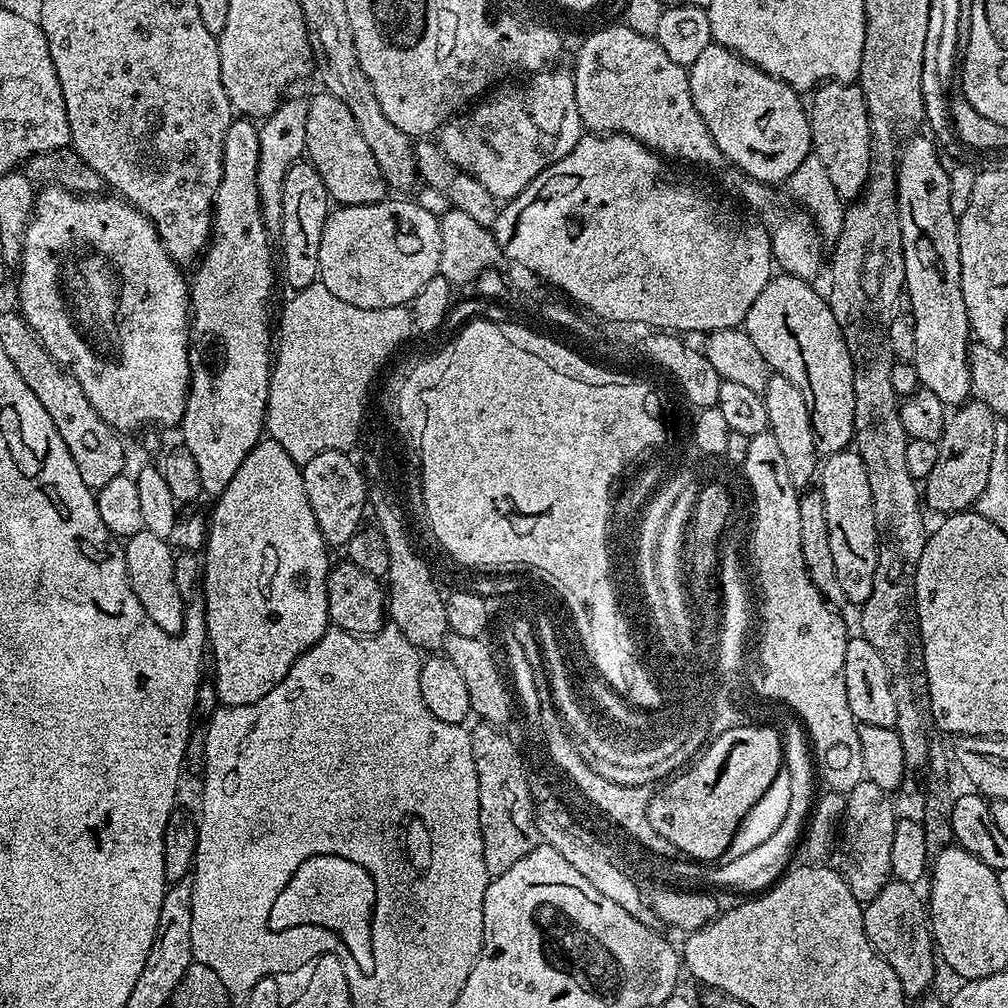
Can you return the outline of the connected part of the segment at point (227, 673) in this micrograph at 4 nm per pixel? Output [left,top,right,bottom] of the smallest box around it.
[202,438,330,708]

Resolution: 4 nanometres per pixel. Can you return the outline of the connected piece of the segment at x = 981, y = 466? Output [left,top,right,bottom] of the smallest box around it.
[922,398,997,514]

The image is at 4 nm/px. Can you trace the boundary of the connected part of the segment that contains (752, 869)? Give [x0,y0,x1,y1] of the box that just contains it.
[716,736,814,894]

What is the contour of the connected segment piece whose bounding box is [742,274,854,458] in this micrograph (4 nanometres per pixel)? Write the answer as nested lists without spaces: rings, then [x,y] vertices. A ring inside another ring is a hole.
[[[773,275],[766,286],[762,286],[762,294],[754,298],[754,306],[750,306],[742,327],[750,342],[758,346],[758,354],[766,358],[769,369],[777,376],[790,378],[790,382],[802,390],[816,435],[816,451],[827,458],[834,452],[845,451],[854,440],[854,370],[850,350],[846,350],[842,330],[838,330],[838,321],[834,319],[827,299],[821,293],[819,296],[812,286],[809,281],[797,276]]]

